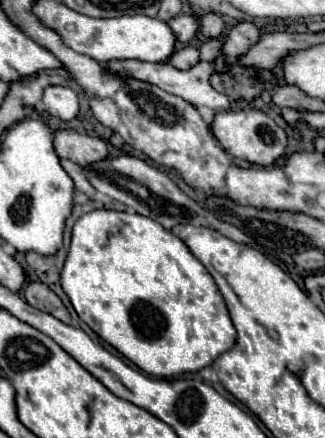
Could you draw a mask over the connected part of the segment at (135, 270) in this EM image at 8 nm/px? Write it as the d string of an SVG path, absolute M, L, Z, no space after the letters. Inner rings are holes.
M103 209L85 213L73 227L61 287L79 319L147 375L195 373L235 345L237 331L209 271L177 235L143 215ZM123 219L139 223L135 237L133 225L131 233L125 231Z

